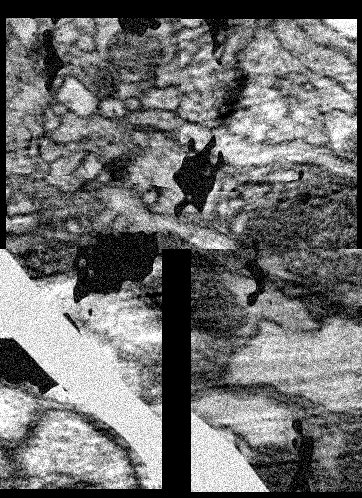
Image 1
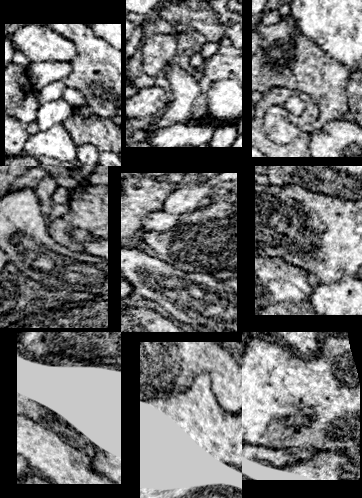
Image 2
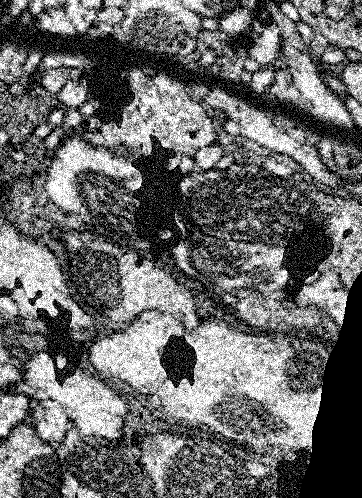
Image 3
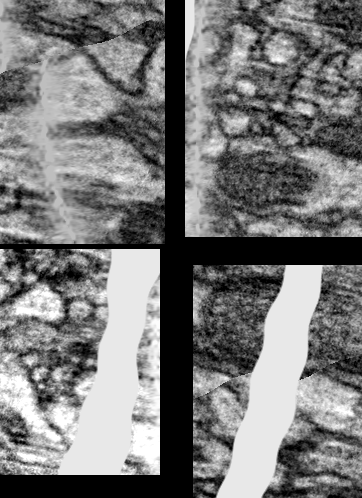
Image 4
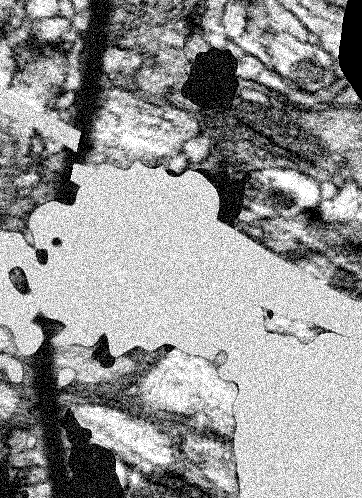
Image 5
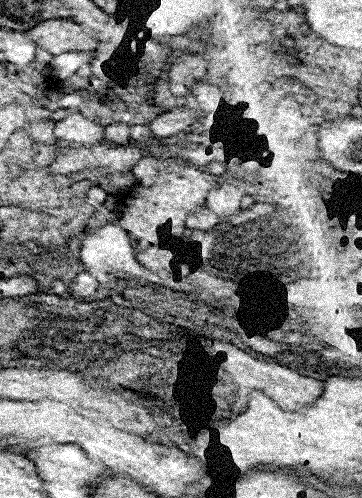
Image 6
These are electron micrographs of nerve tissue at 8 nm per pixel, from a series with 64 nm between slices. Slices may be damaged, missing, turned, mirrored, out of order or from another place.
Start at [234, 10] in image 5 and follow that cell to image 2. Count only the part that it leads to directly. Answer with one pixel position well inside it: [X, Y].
[228, 103]

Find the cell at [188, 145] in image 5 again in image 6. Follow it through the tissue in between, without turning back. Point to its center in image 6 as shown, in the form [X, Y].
[226, 202]

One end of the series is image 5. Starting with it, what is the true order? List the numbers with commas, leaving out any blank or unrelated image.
5, 3, 1, 6, 2, 4

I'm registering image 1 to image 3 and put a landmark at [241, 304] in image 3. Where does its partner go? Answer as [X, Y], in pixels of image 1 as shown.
[348, 299]

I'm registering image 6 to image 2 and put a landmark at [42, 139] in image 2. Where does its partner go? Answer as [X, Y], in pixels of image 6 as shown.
[71, 125]

